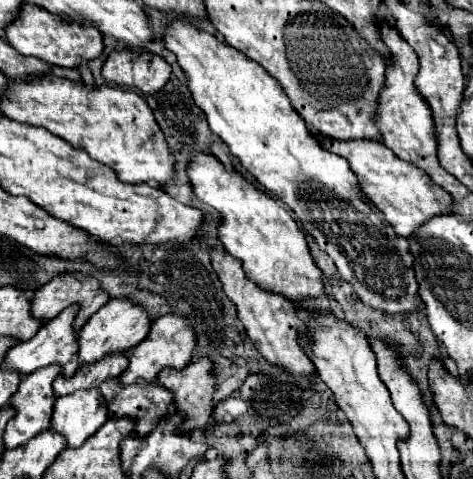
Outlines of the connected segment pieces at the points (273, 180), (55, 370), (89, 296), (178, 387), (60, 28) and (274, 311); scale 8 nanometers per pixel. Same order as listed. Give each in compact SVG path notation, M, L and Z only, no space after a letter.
M186 20L172 22L162 34L162 42L164 48L168 48L176 56L176 62L184 70L192 98L196 106L206 114L212 132L228 144L230 152L260 182L264 190L282 200L294 212L294 218L316 240L320 250L324 250L334 260L340 276L354 286L354 292L360 296L360 300L390 314L420 308L422 302L418 300L418 282L412 270L408 240L398 236L394 228L386 224L384 216L374 210L374 204L366 200L348 162L338 154L326 152L308 132L302 116L298 116L298 112L290 108L290 100L282 92L280 84L270 78L262 66L248 60L248 56L244 56L230 44L216 40L214 34L194 28Z
M50 364L46 368L38 368L38 372L32 372L30 376L22 378L18 392L10 398L10 406L16 410L16 414L12 420L8 420L8 426L6 426L6 434L4 434L6 448L16 448L16 446L28 442L30 438L34 438L38 432L50 428L52 404L56 400L54 390L52 390L52 382L60 372L62 372L62 368L58 368L58 364Z
M58 274L46 286L42 286L32 302L32 312L40 320L58 316L64 308L78 304L80 312L74 320L74 328L80 330L88 318L98 312L110 296L102 290L102 284L88 274Z
M200 358L198 362L190 362L186 368L182 370L174 370L174 368L164 368L158 376L158 384L166 386L168 390L174 392L176 396L176 406L180 412L186 412L186 422L182 424L182 430L188 432L192 428L206 428L214 424L214 390L216 390L216 376L212 372L212 360L208 358Z
M28 2L22 4L18 16L6 26L4 32L8 44L14 46L22 56L34 56L48 64L64 66L64 68L78 68L80 64L98 58L104 50L102 34L96 28L78 22L64 22L60 16L54 16L44 8L38 8L36 4L28 4Z
M210 250L210 260L212 266L222 282L224 294L236 304L238 310L238 318L244 324L244 330L248 334L248 338L252 340L252 344L256 346L256 350L272 364L286 368L290 374L294 376L304 376L304 374L312 374L314 372L314 364L310 362L310 358L306 356L304 348L298 344L298 330L304 328L304 322L298 316L298 310L292 306L292 302L280 294L274 292L266 292L260 286L256 286L244 272L242 272L242 264L240 260L236 260L234 256L230 256L228 252L218 252L218 250Z

